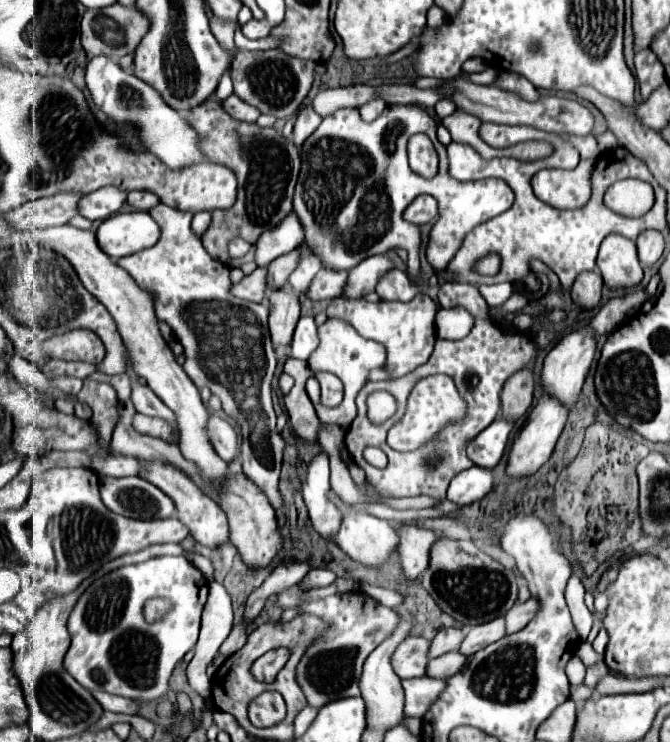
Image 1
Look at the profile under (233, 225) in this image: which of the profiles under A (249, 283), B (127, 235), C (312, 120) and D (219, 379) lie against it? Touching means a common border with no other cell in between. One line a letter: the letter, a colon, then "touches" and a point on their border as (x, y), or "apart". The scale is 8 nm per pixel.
A: apart
B: apart
C: touches (295, 145)
D: touches (210, 253)

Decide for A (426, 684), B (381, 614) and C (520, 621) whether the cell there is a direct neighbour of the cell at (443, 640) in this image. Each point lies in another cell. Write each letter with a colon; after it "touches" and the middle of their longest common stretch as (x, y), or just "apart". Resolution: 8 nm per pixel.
A: apart
B: apart
C: apart

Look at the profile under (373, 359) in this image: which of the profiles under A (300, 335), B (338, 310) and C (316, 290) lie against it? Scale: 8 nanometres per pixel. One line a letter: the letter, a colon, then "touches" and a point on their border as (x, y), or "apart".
A: touches (317, 344)
B: touches (363, 337)
C: apart

